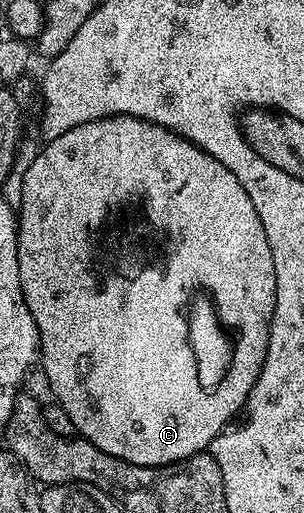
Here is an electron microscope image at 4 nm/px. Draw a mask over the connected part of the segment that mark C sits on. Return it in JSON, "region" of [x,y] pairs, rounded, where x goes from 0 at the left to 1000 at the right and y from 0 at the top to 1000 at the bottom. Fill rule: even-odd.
{"region":[[[375,224],[362,232],[326,232],[322,236],[296,236],[283,244],[257,244],[243,251],[230,251],[217,259],[204,259],[204,267],[188,271],[161,271],[141,281],[138,292],[122,300],[115,310],[105,310],[102,322],[76,341],[72,357],[72,392],[59,405],[56,425],[56,470],[53,483],[59,485],[59,517],[63,517],[63,544],[72,548],[72,563],[79,565],[79,585],[86,587],[86,598],[99,604],[99,614],[115,626],[118,639],[128,645],[132,657],[132,713],[138,712],[151,739],[171,760],[184,762],[178,770],[181,784],[197,788],[201,793],[217,797],[217,805],[230,805],[230,821],[243,821],[253,842],[289,862],[313,867],[322,875],[336,875],[336,883],[362,883],[375,891],[388,891],[401,899],[418,903],[438,903],[441,906],[467,906],[470,910],[543,910],[563,903],[599,903],[605,897],[625,893],[632,887],[651,887],[681,881],[697,869],[704,852],[717,852],[724,842],[740,838],[750,815],[773,805],[776,799],[799,795],[813,788],[822,766],[836,758],[836,750],[849,743],[852,729],[862,727],[865,704],[878,694],[878,661],[888,649],[891,634],[885,626],[895,620],[905,598],[905,528],[901,507],[891,501],[888,478],[878,476],[875,452],[862,442],[862,429],[849,423],[849,415],[836,407],[836,392],[822,392],[822,380],[809,376],[809,357],[803,349],[770,345],[770,337],[757,337],[757,329],[743,329],[743,322],[730,322],[730,314],[717,314],[704,306],[691,306],[691,298],[678,298],[664,290],[651,290],[651,283],[638,283],[622,271],[605,271],[592,263],[576,263],[566,255],[546,248],[523,248],[513,240],[497,240],[477,232],[444,232],[424,224]],[[401,368],[421,368],[421,380],[401,380]],[[464,388],[467,404],[447,407],[447,394]],[[487,415],[559,415],[559,419],[586,419],[592,427],[592,454],[599,454],[599,474],[592,474],[592,505],[605,505],[599,520],[566,520],[559,528],[546,532],[493,532],[493,552],[454,552],[454,548],[434,548],[434,544],[461,544],[461,536],[474,536],[474,528],[513,528],[513,520],[539,520],[539,513],[553,513],[553,474],[566,474],[566,466],[553,466],[553,442],[513,442],[513,427],[500,427],[500,419]],[[362,552],[428,552],[428,563],[414,563],[414,575],[408,575],[408,563],[388,563],[388,583],[336,583],[349,579],[355,567],[368,567],[362,559],[382,559],[382,556],[362,556]],[[671,569],[688,579],[711,598],[714,618],[734,630],[740,639],[757,641],[760,651],[770,655],[770,667],[763,669],[763,702],[750,715],[750,723],[740,727],[740,735],[717,752],[707,756],[704,766],[688,766],[674,760],[674,754],[661,747],[661,725],[651,721],[651,700],[632,686],[618,692],[618,708],[592,708],[592,606],[618,612],[622,589],[635,581],[638,571]]]}

